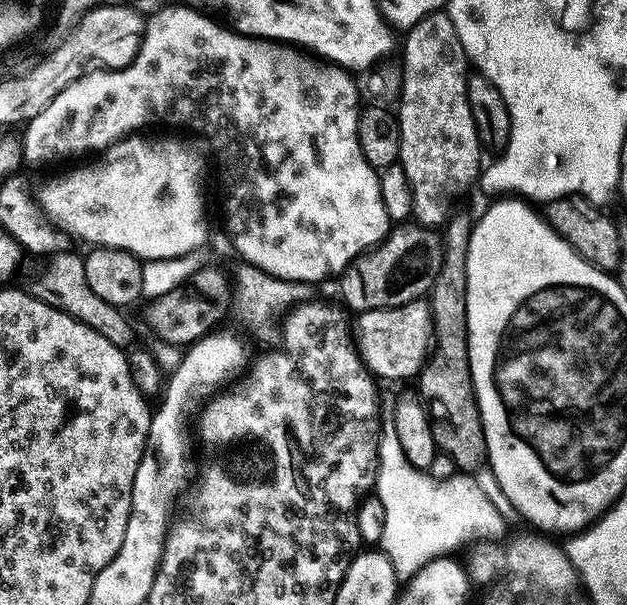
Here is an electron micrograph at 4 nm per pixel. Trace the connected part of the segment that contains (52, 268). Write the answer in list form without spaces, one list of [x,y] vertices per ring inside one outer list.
[[[62,252],[54,253],[45,260],[48,261],[42,269],[35,268],[28,274],[26,293],[79,319],[81,323],[87,324],[101,336],[107,337],[107,340],[116,346],[128,347],[133,338],[133,328],[122,315],[124,313],[118,307],[100,300],[99,296],[92,292],[91,286],[87,283],[84,257],[80,253],[77,255],[73,252]]]

